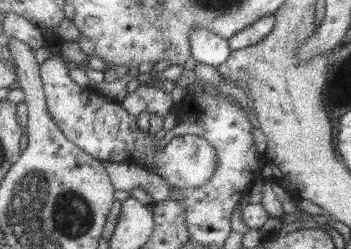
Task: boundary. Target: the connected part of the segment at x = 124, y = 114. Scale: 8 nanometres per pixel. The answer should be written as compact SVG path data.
M51 56L45 60L40 65L40 78L44 82L48 113L52 119L70 141L99 161L144 165L144 169L161 176L175 188L199 188L209 183L215 175L218 152L209 140L197 135L181 135L160 147L155 136L149 131L140 130L137 119L121 104L115 104L111 99L107 100L95 92L89 92L87 87L75 84L69 76L69 68L63 58Z

